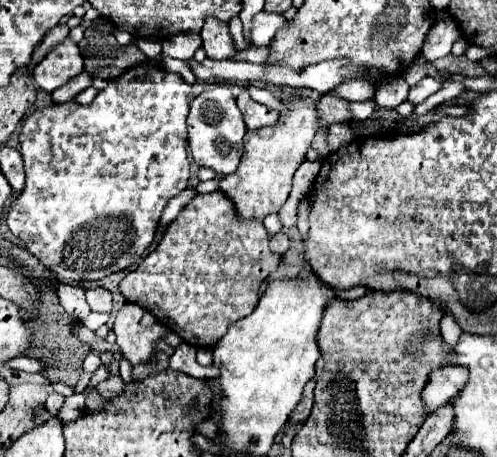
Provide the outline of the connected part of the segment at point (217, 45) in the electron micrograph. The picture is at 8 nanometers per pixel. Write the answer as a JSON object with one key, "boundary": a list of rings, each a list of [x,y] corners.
{"boundary":[[[208,18],[200,36],[202,36],[204,50],[206,50],[208,58],[226,60],[226,58],[232,58],[236,54],[236,48],[232,44],[232,38],[228,32],[228,24],[216,22],[216,18]]]}

